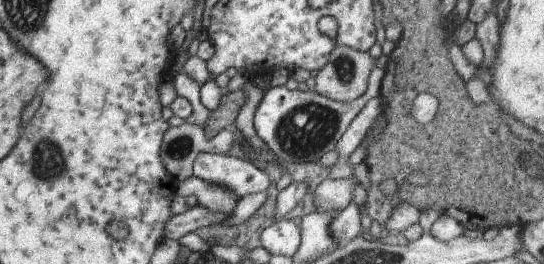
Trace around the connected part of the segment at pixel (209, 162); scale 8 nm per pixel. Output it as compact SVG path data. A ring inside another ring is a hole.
M212 153L198 155L193 161L191 175L214 185L222 185L236 197L266 191L269 178L252 161Z

